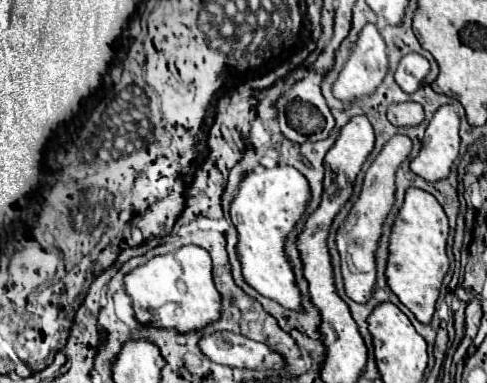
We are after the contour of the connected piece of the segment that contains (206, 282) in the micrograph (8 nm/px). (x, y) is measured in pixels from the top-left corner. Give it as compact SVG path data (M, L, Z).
M188 244L172 254L156 256L150 262L134 268L124 278L124 284L140 324L188 334L220 320L222 296L214 286L210 254L200 246Z

